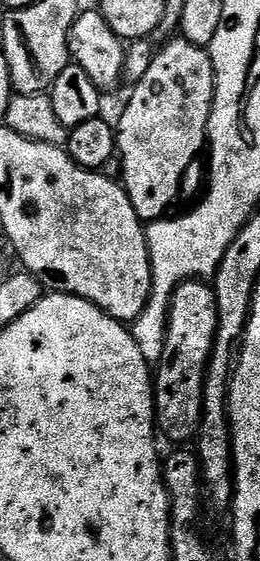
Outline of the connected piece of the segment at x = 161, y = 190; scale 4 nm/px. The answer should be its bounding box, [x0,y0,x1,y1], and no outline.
[116,39,214,223]

